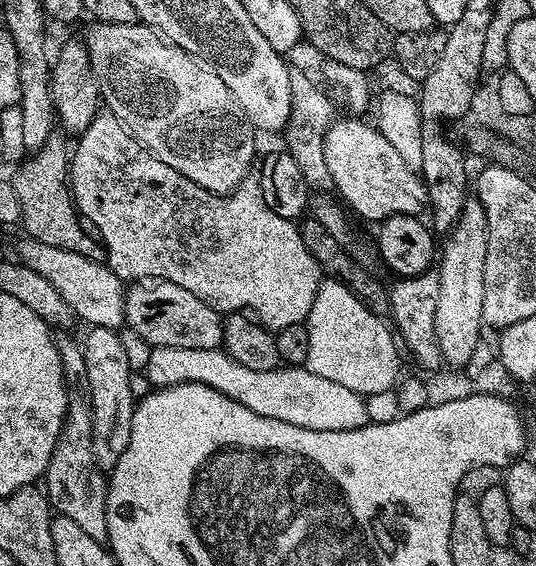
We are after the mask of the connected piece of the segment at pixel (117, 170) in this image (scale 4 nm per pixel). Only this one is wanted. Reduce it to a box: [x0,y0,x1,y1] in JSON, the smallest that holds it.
[69,109,324,333]

